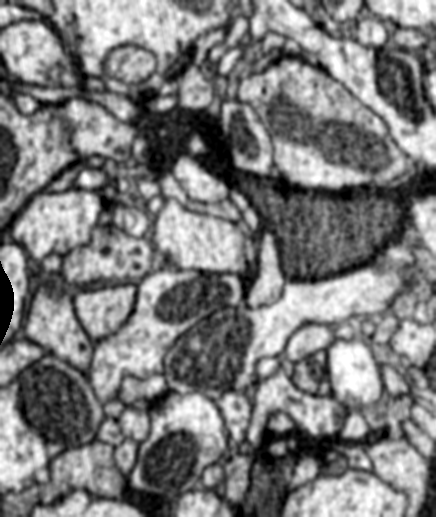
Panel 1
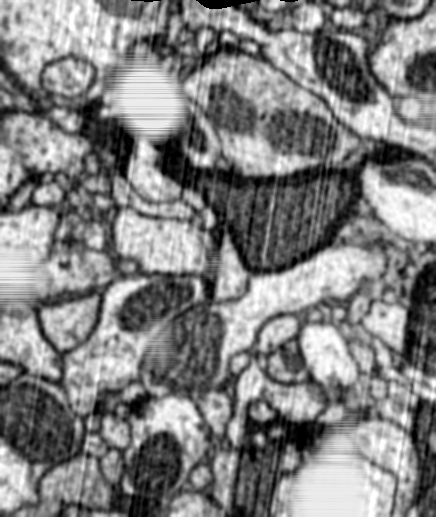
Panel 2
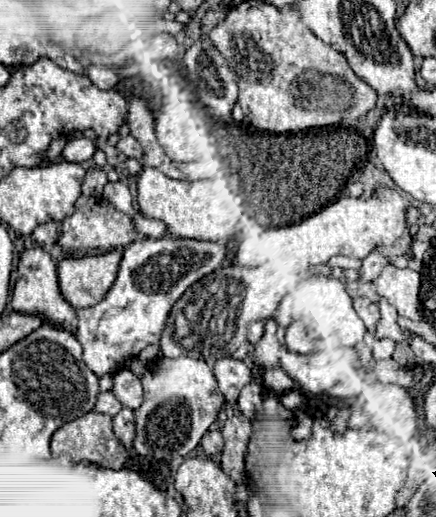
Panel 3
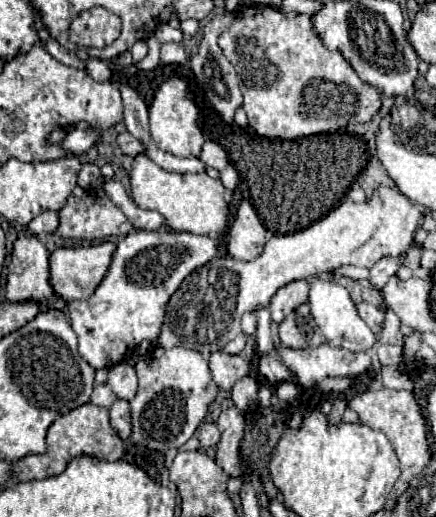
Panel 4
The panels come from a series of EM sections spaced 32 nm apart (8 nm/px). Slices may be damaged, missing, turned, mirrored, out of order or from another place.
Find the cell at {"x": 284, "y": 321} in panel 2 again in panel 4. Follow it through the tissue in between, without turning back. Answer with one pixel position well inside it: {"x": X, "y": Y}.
{"x": 287, "y": 299}

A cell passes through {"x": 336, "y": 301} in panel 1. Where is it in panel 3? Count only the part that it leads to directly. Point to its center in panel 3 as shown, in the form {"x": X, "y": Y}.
{"x": 210, "y": 322}

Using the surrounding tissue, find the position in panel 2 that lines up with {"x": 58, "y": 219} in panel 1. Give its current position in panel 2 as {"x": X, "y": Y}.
{"x": 16, "y": 238}

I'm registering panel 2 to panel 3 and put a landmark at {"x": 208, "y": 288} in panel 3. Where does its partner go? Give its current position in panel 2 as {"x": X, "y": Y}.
{"x": 188, "y": 323}

